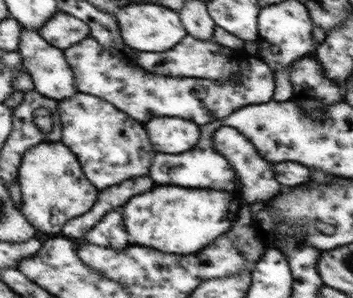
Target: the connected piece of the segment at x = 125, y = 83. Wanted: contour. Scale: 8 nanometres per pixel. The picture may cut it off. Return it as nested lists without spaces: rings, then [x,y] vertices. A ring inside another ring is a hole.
[[[89,37],[64,50],[80,93],[92,94],[116,106],[135,121],[150,121],[152,117],[184,117],[198,125],[212,123],[216,119],[228,117],[236,109],[245,105],[268,103],[275,91],[274,70],[259,57],[248,56],[248,67],[236,77],[238,81],[208,81],[208,79],[172,79],[150,75],[142,69],[134,69],[128,63],[112,57]]]

